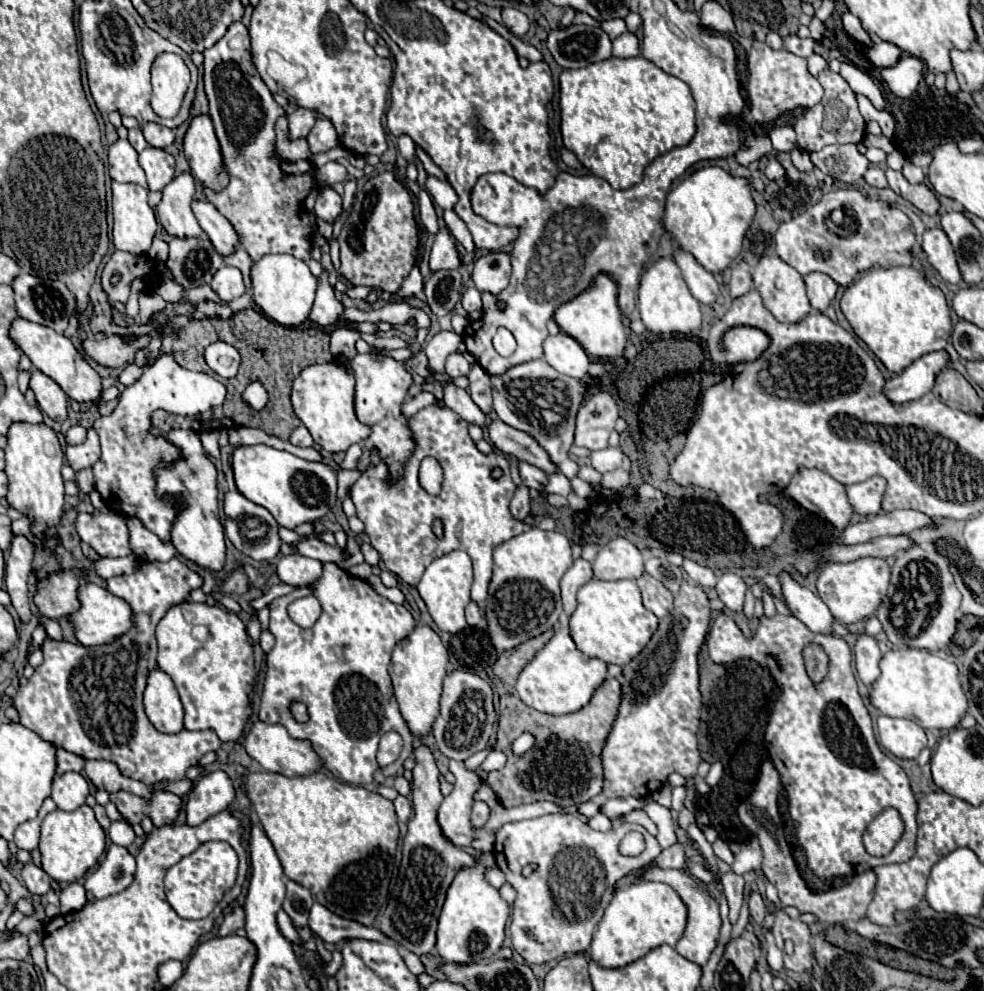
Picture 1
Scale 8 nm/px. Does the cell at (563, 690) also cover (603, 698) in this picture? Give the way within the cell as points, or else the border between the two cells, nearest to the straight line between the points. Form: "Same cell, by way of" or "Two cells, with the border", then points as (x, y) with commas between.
Two cells, with the border (526, 704), (539, 712), (548, 714), (550, 717), (578, 712), (591, 701), (593, 694), (605, 682), (608, 675)

